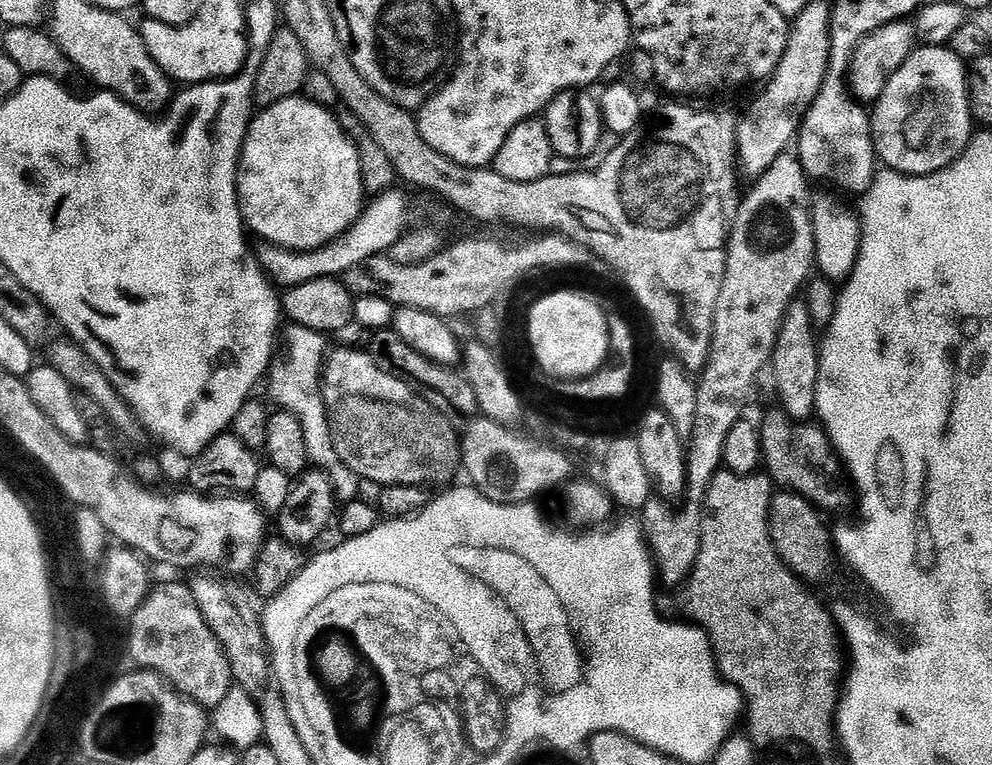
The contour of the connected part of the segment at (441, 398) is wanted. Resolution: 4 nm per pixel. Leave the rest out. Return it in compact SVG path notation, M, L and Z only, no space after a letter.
M380 330L375 333L370 347L372 361L386 374L406 382L410 390L414 390L430 407L438 410L451 424L457 426L467 425L468 421L473 419L480 412L478 398L474 398L474 386L470 386L467 375L460 376L451 367L435 364L428 360L422 354L418 354L395 330Z

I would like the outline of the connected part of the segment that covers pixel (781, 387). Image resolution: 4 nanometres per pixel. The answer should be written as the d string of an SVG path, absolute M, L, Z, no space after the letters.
M793 302L788 307L788 313L784 315L770 361L770 373L772 372L773 378L776 379L776 392L780 395L779 407L790 418L801 422L813 419L816 410L819 369L818 332L810 318L810 310L807 303Z

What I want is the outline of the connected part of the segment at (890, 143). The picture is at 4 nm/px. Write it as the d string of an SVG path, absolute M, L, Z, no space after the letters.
M946 46L917 47L875 101L872 139L885 169L904 176L929 176L948 168L968 149L974 135L974 117L968 98L967 67L952 50Z

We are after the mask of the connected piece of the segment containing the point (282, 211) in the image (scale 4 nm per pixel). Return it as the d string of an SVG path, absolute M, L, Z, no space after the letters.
M303 95L291 96L274 106L257 111L252 118L252 124L248 127L248 133L244 139L244 148L240 151L240 166L236 169L236 197L240 203L240 216L244 219L249 233L257 232L261 241L276 244L280 248L293 248L295 252L309 252L315 248L326 246L334 238L338 238L364 211L366 197L362 186L362 166L358 166L358 150L352 144L352 139L342 130L335 115L327 112L320 104L312 100L304 100Z

